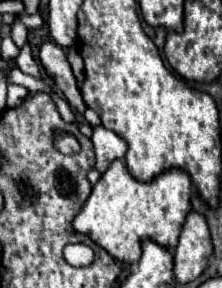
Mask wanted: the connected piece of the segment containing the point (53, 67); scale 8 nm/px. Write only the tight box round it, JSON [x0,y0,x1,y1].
[38,41,86,113]

